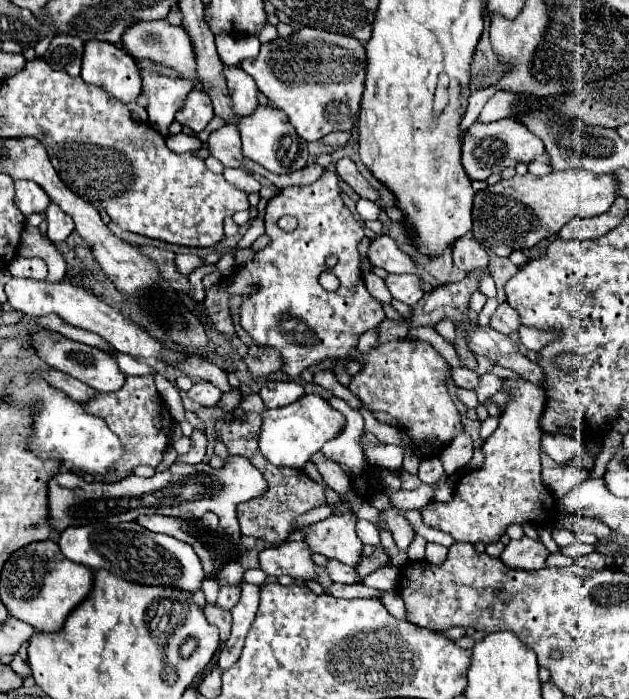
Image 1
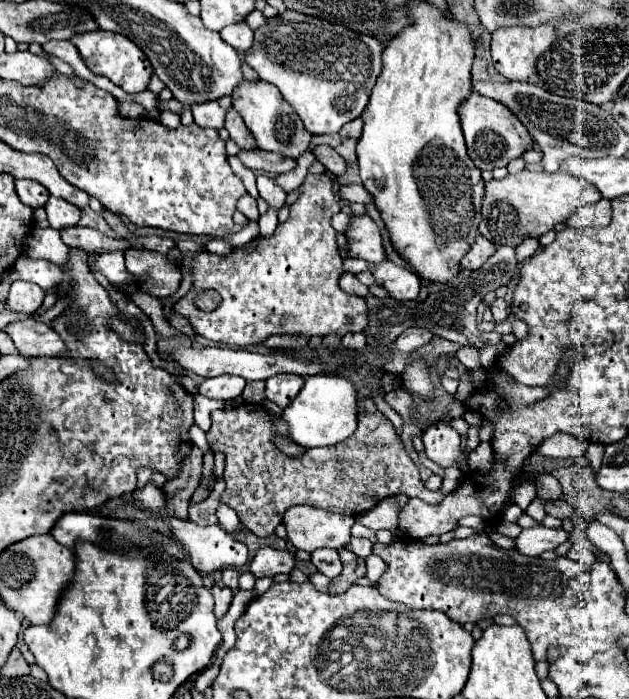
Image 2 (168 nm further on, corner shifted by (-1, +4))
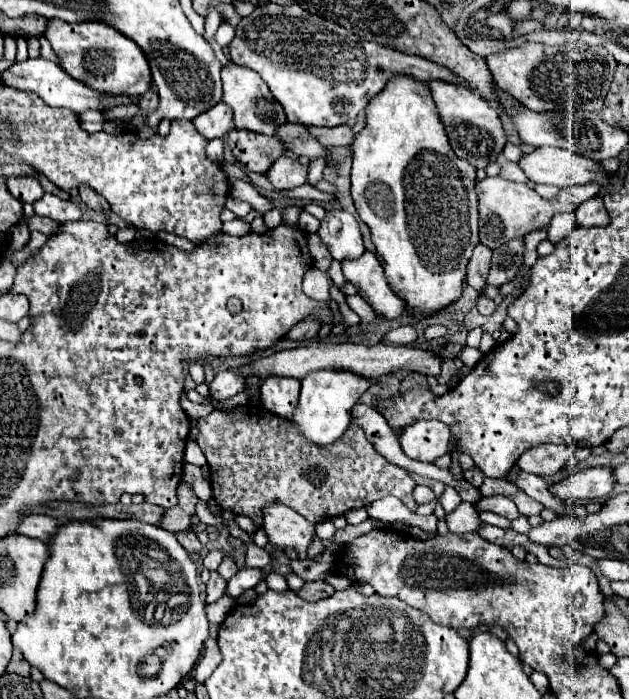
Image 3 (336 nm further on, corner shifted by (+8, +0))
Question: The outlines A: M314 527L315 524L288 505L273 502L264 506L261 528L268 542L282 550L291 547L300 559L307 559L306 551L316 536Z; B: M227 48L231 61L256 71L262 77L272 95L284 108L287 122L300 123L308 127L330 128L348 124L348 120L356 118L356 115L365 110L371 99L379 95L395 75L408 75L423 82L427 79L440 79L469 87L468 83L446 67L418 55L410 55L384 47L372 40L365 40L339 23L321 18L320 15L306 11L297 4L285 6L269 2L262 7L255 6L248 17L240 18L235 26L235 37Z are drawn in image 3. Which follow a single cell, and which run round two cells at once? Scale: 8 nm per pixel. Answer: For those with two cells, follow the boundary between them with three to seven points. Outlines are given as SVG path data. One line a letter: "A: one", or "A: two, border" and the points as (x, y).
A: one
B: one

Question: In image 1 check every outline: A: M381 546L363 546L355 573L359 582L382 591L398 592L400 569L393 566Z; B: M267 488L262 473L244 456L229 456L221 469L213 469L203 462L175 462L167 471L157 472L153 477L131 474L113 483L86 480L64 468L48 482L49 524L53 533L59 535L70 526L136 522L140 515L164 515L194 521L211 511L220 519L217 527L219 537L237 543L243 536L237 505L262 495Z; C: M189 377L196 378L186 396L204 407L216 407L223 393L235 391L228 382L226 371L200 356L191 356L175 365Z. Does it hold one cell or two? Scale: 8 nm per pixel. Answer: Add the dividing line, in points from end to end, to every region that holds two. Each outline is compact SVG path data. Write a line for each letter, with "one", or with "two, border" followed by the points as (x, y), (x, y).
A: two, border (389, 562), (373, 570), (361, 582)
B: one
C: two, border (199, 380), (212, 382), (223, 392)

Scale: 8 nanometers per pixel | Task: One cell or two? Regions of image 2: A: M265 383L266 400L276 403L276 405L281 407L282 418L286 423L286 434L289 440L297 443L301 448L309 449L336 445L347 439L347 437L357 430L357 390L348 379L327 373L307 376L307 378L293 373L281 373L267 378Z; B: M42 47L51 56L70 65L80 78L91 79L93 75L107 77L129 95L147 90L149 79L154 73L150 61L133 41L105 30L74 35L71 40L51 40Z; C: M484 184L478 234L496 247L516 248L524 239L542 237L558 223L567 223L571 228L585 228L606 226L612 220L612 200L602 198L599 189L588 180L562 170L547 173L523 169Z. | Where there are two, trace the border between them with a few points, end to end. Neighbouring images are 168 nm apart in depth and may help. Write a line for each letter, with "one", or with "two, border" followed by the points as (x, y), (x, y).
A: two, border (305, 378), (296, 395), (282, 409)
B: two, border (70, 40), (80, 58), (92, 75)
C: two, border (602, 198), (579, 207), (566, 222)

